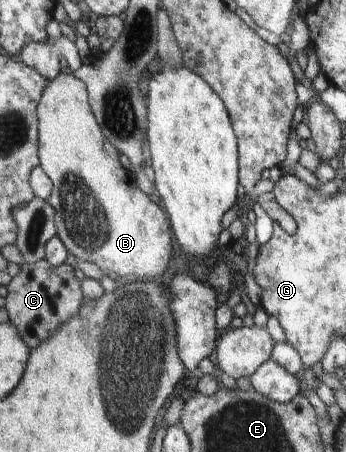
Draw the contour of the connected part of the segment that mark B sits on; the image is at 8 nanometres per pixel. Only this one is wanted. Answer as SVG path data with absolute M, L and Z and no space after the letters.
M60 72L56 78L48 81L48 86L44 88L44 92L40 98L40 104L37 108L38 115L38 156L40 161L40 168L48 175L48 178L53 182L52 192L48 198L49 205L52 206L55 212L55 227L57 230L57 237L62 241L70 254L71 260L90 262L90 264L98 266L105 274L114 272L118 276L134 276L138 281L152 280L162 276L162 272L166 273L168 262L170 262L170 253L172 252L172 238L170 237L171 226L168 217L164 215L164 210L154 203L149 196L147 196L138 185L136 185L135 177L118 161L119 152L106 140L100 126L96 122L94 114L89 103L89 96L84 86L84 82L78 80L72 74L64 74Z

